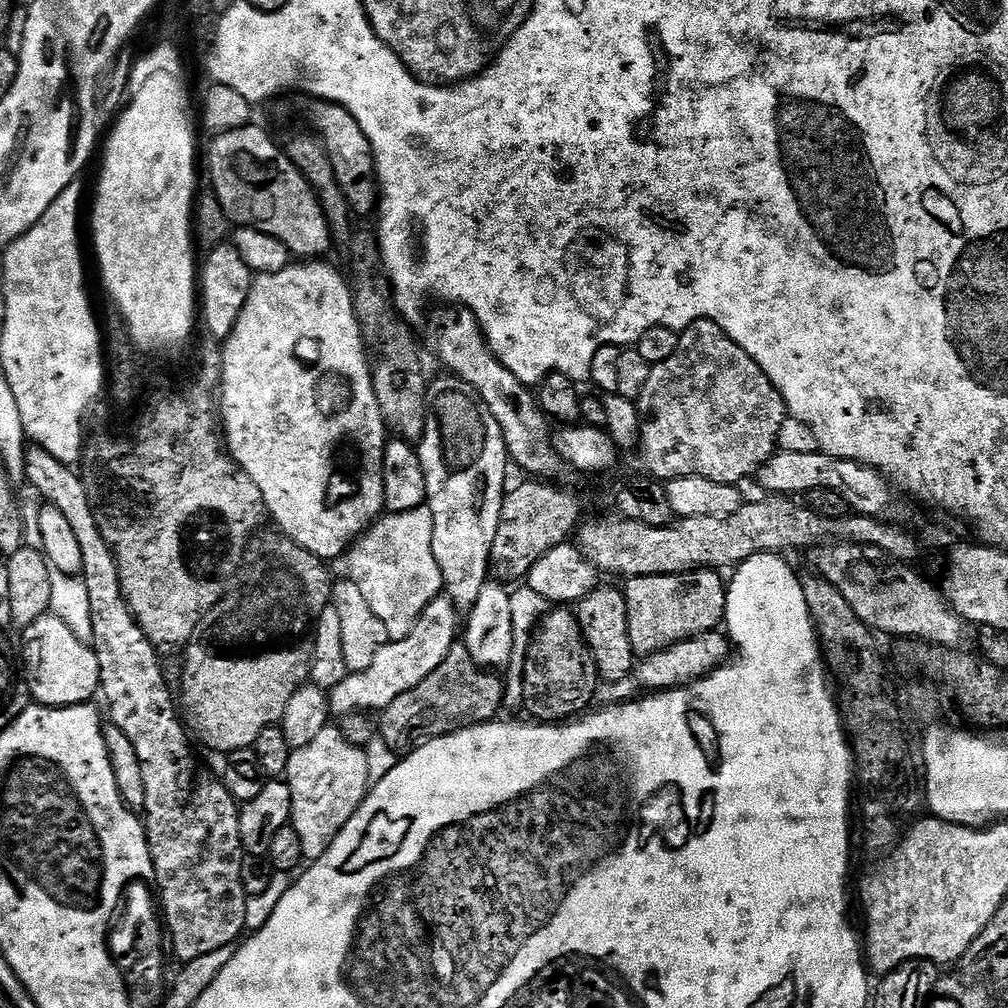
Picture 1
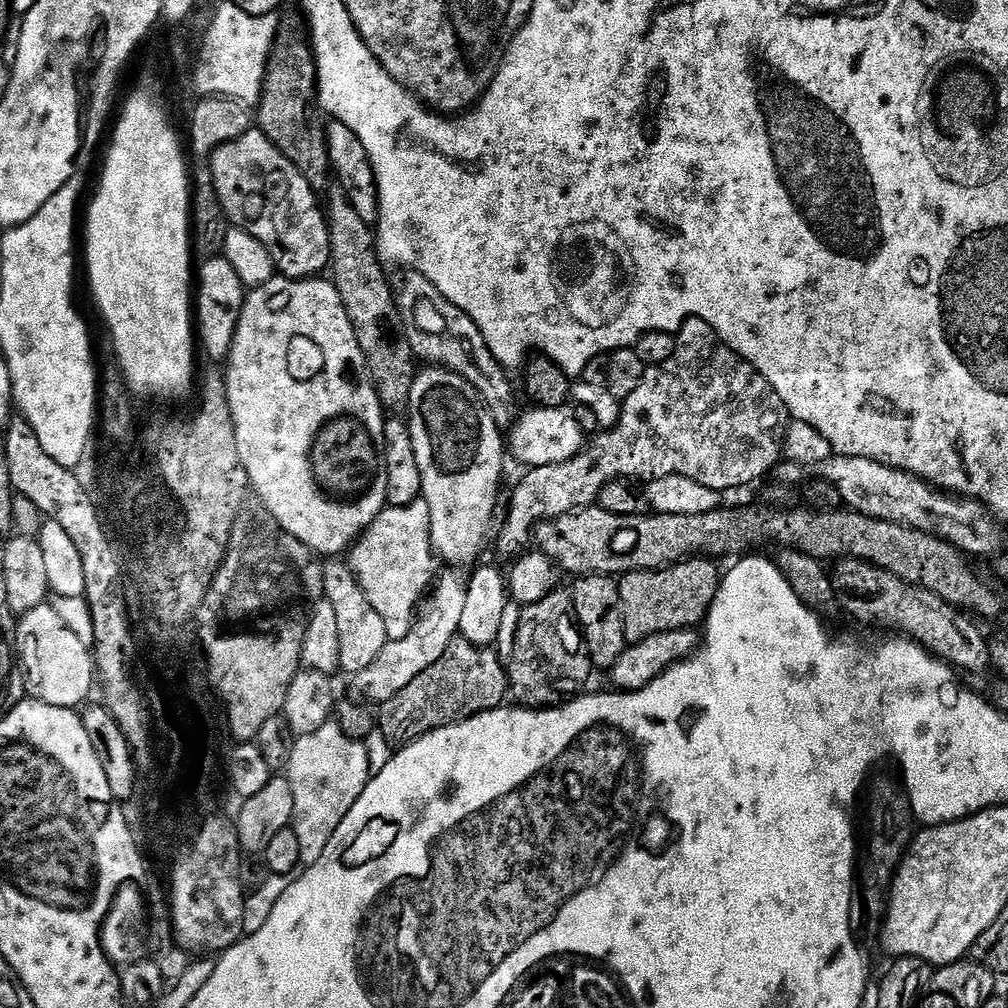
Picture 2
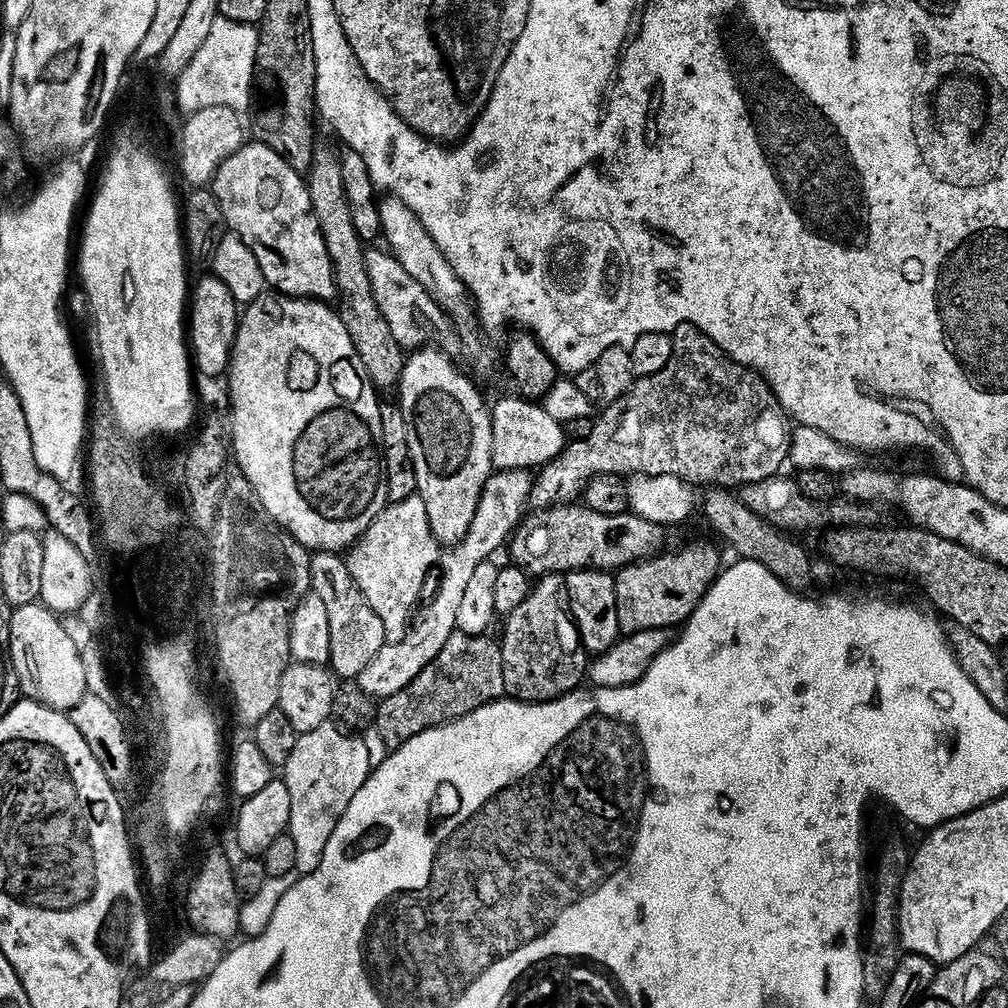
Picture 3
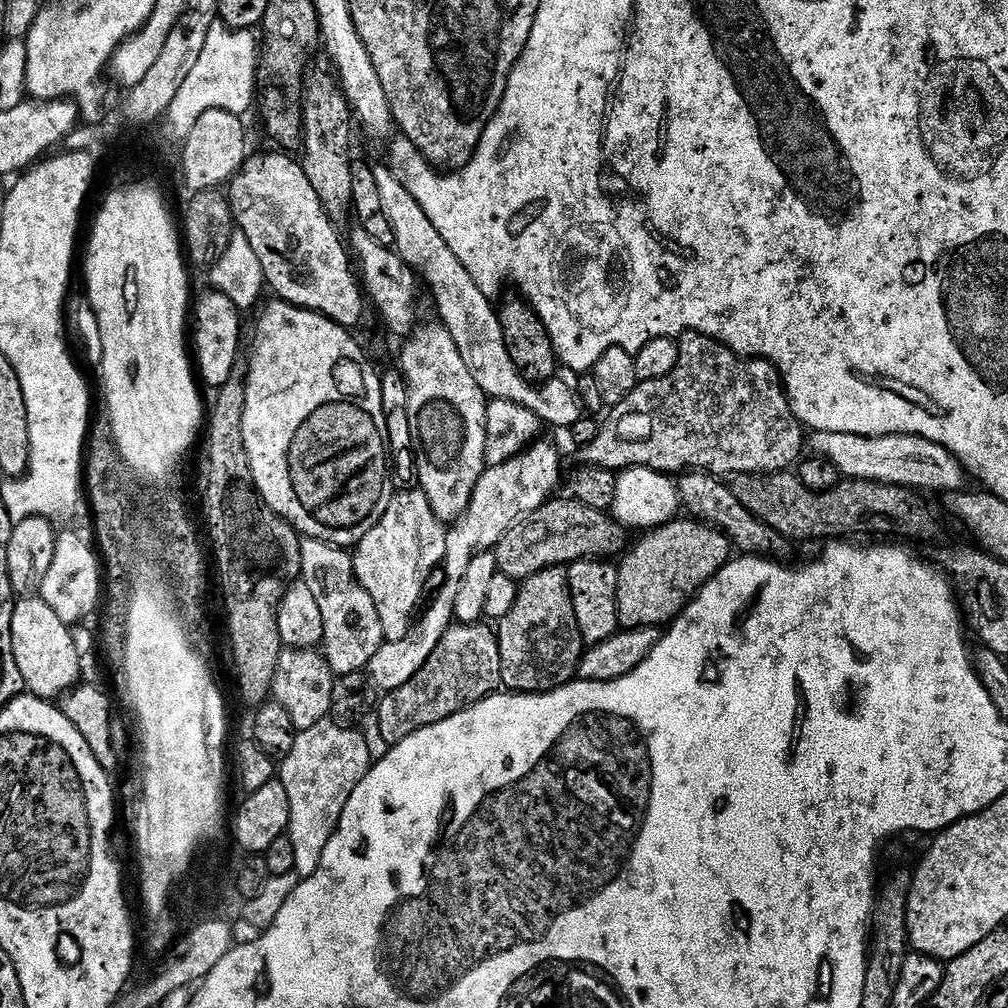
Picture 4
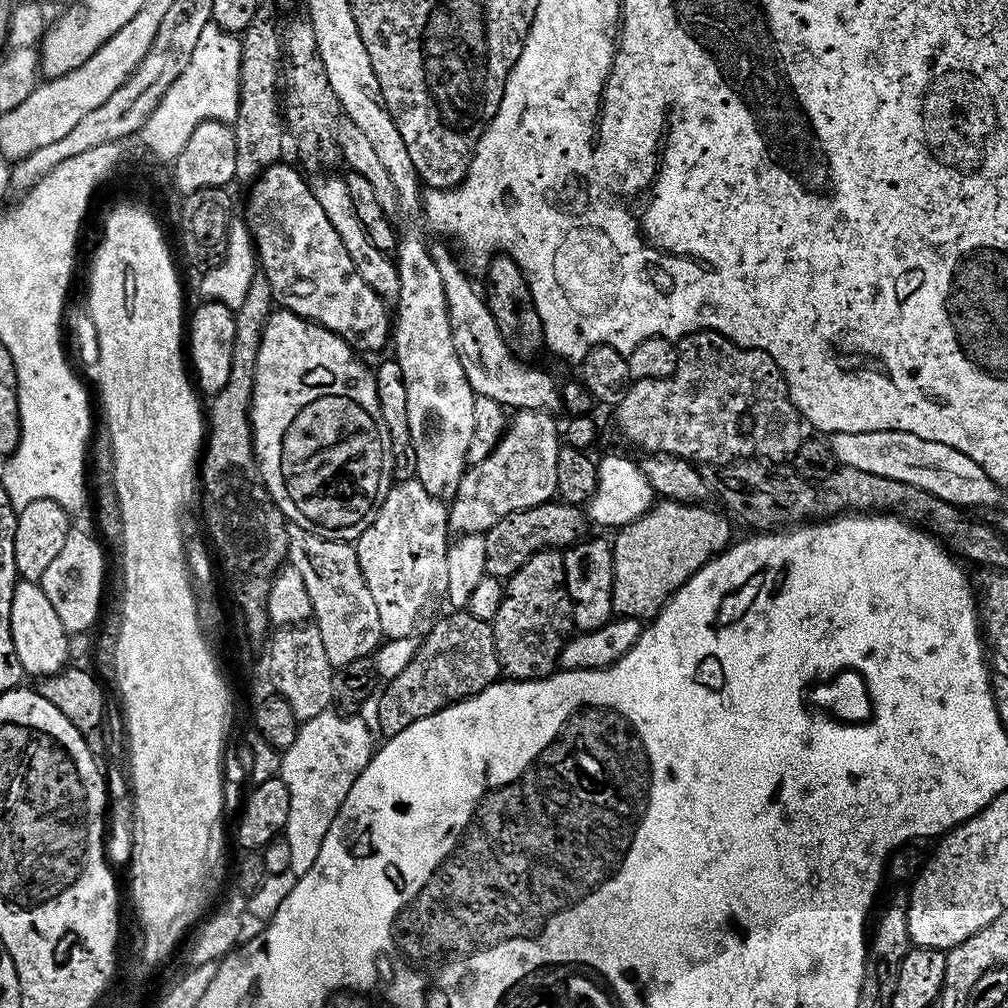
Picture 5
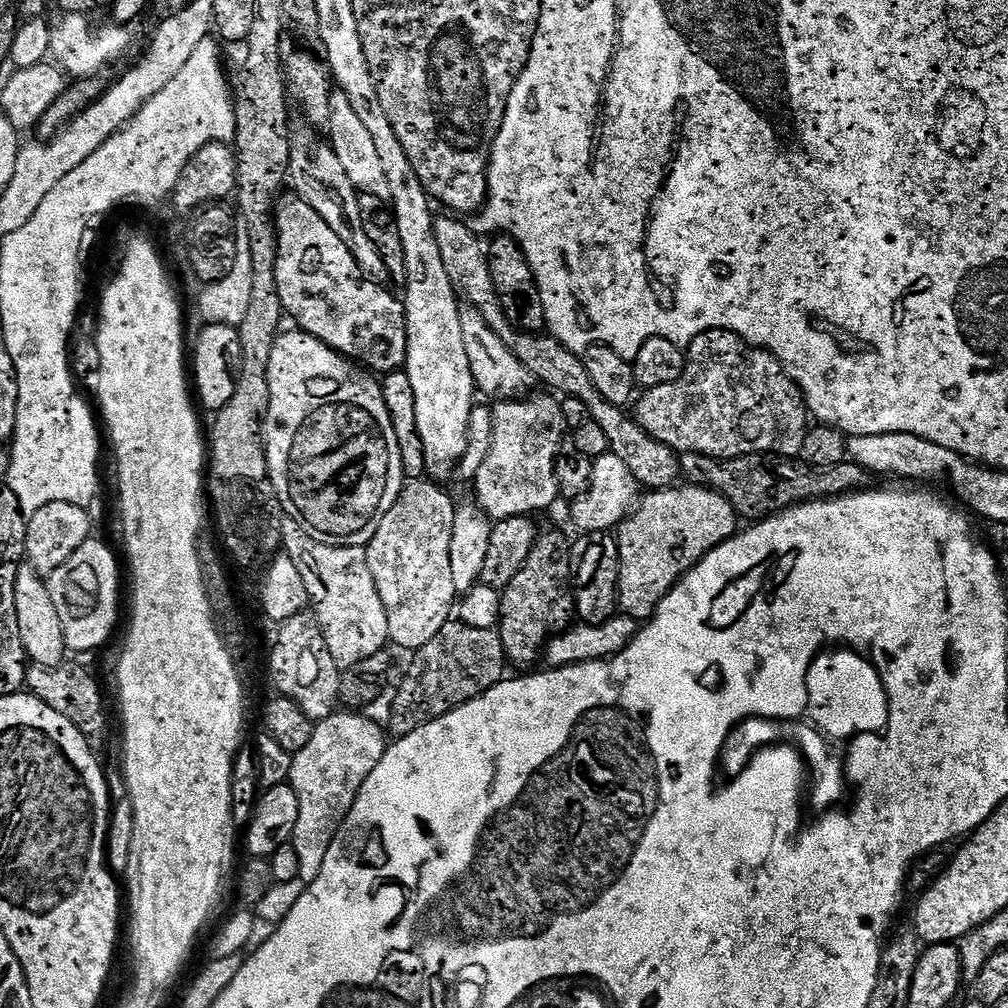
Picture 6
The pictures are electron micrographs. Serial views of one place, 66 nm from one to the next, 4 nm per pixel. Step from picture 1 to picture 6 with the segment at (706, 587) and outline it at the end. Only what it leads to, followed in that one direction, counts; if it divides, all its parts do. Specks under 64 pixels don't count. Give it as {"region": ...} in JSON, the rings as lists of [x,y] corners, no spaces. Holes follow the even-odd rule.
{"region":[[[691,482],[681,483],[679,486],[670,488],[658,488],[647,493],[648,497],[641,499],[636,507],[628,513],[615,533],[616,545],[618,546],[618,554],[620,555],[620,577],[618,578],[618,586],[616,587],[616,598],[618,601],[618,608],[621,613],[630,618],[634,618],[638,622],[647,622],[651,620],[656,607],[662,602],[662,598],[666,598],[666,594],[670,594],[670,590],[674,585],[680,581],[687,573],[697,564],[702,558],[706,558],[706,554],[710,554],[722,542],[726,542],[732,536],[736,535],[738,531],[738,517],[734,506],[729,502],[725,496],[718,494],[712,488],[706,488]]]}

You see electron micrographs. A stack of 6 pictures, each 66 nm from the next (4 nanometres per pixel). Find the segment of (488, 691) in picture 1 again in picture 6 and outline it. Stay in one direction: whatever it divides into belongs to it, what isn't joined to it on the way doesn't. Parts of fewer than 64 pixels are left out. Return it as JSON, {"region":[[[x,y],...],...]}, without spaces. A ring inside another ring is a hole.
{"region":[[[449,622],[426,642],[426,646],[415,649],[412,665],[408,668],[408,673],[404,676],[404,681],[400,684],[400,689],[396,692],[396,697],[392,700],[392,709],[388,712],[388,724],[386,728],[389,733],[393,732],[393,737],[399,738],[408,736],[414,730],[426,726],[431,720],[442,718],[447,712],[453,712],[461,704],[475,700],[484,692],[488,692],[494,685],[505,679],[504,664],[506,657],[502,638],[496,628],[478,630],[477,628],[467,628],[465,624],[459,622]]]}

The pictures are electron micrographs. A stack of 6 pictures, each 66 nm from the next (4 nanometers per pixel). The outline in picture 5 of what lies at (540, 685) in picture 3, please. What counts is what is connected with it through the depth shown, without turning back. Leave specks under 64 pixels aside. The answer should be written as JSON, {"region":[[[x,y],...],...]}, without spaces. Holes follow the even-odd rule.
{"region":[[[540,552],[507,581],[504,600],[492,624],[503,675],[512,682],[547,680],[560,668],[560,655],[574,636],[565,553]]]}

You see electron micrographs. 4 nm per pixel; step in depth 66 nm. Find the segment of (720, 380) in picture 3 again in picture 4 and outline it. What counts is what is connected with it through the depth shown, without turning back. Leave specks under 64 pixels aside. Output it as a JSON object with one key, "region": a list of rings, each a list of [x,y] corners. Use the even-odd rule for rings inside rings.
{"region":[[[685,332],[679,337],[678,343],[680,346],[678,366],[674,366],[674,370],[670,370],[670,374],[666,374],[666,378],[645,380],[637,383],[636,389],[624,401],[615,405],[609,411],[612,413],[608,417],[603,417],[598,438],[594,438],[594,442],[583,445],[579,449],[580,456],[584,459],[581,461],[585,465],[594,468],[610,468],[613,470],[653,468],[654,471],[665,474],[680,474],[685,470],[695,470],[697,472],[708,472],[711,476],[721,478],[754,474],[755,472],[783,472],[791,469],[801,459],[802,453],[800,451],[805,451],[806,432],[800,421],[792,413],[792,407],[788,405],[788,394],[784,391],[778,369],[768,360],[739,356],[736,352],[729,350],[724,344],[711,340],[709,336],[704,336],[700,332]]]}

